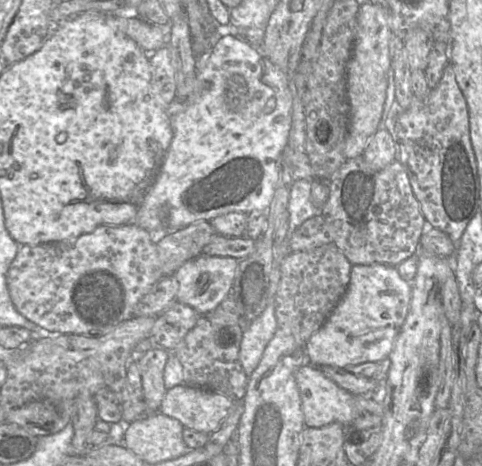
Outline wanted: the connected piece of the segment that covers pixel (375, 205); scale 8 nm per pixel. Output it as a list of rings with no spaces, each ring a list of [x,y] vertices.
[[[362,155],[347,159],[327,182],[329,197],[320,209],[320,214],[333,228],[333,243],[352,265],[385,264],[396,267],[420,251],[419,241],[427,223],[413,193],[407,171],[397,159],[380,171],[372,170]]]

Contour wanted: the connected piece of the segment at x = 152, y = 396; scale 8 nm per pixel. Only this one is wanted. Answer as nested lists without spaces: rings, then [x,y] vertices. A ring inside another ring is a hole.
[[[155,347],[136,357],[142,380],[143,399],[151,412],[159,412],[166,392],[163,374],[170,354],[170,351],[162,347]]]

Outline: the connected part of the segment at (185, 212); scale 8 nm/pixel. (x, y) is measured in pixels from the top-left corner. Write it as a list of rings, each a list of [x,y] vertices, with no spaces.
[[[222,34],[217,40],[209,55],[196,57],[196,78],[194,89],[185,101],[175,101],[171,108],[172,140],[168,151],[160,165],[155,179],[144,195],[138,208],[134,223],[150,232],[156,238],[163,238],[169,233],[180,230],[192,223],[211,221],[217,216],[229,212],[266,212],[271,204],[275,187],[281,170],[282,154],[285,150],[292,125],[294,92],[289,77],[276,67],[256,47],[241,37]]]

